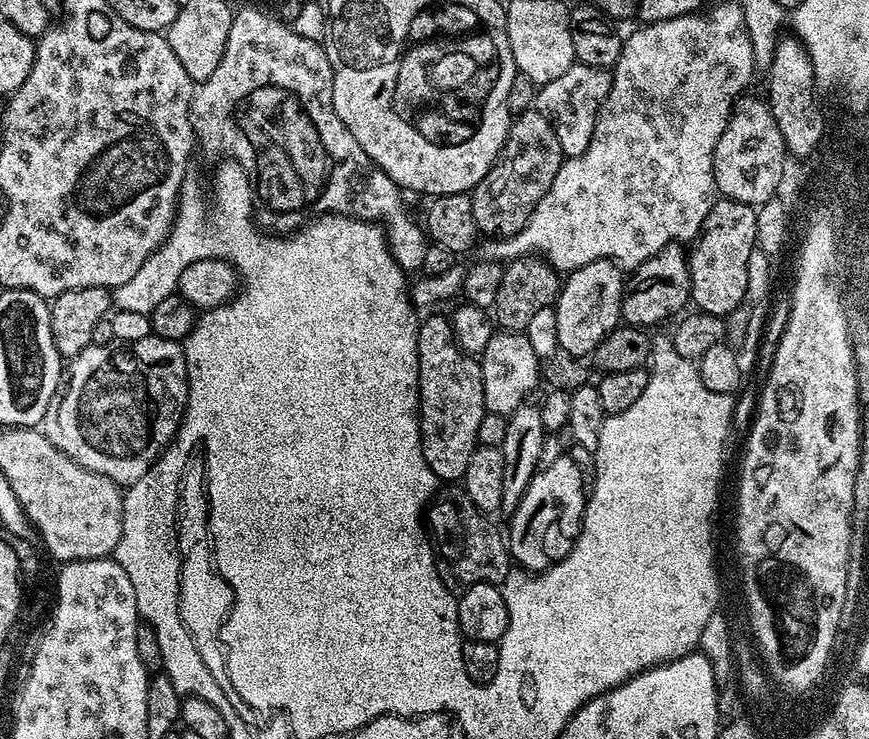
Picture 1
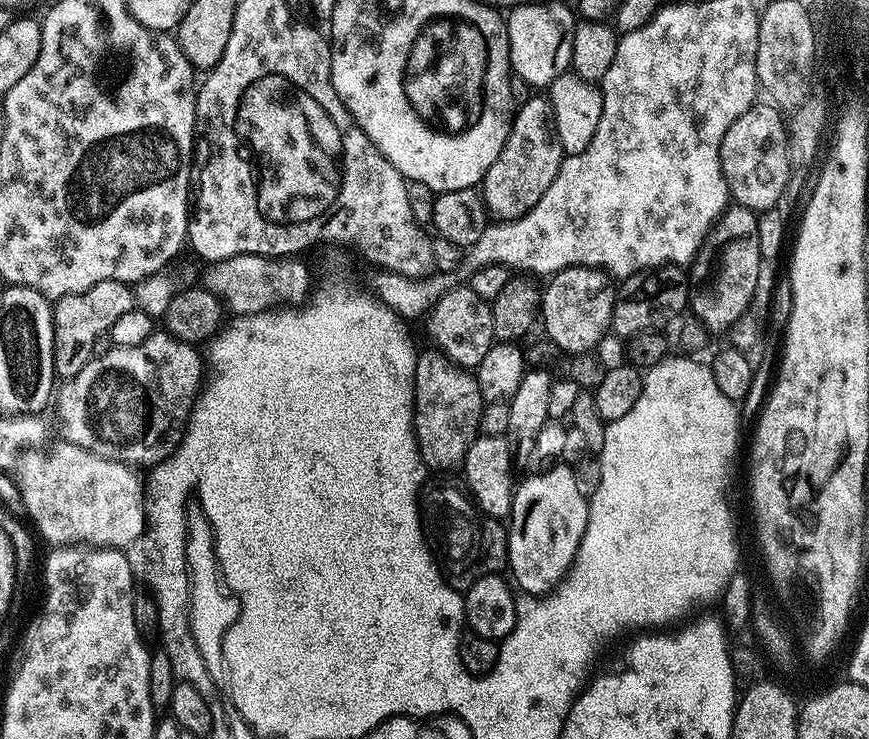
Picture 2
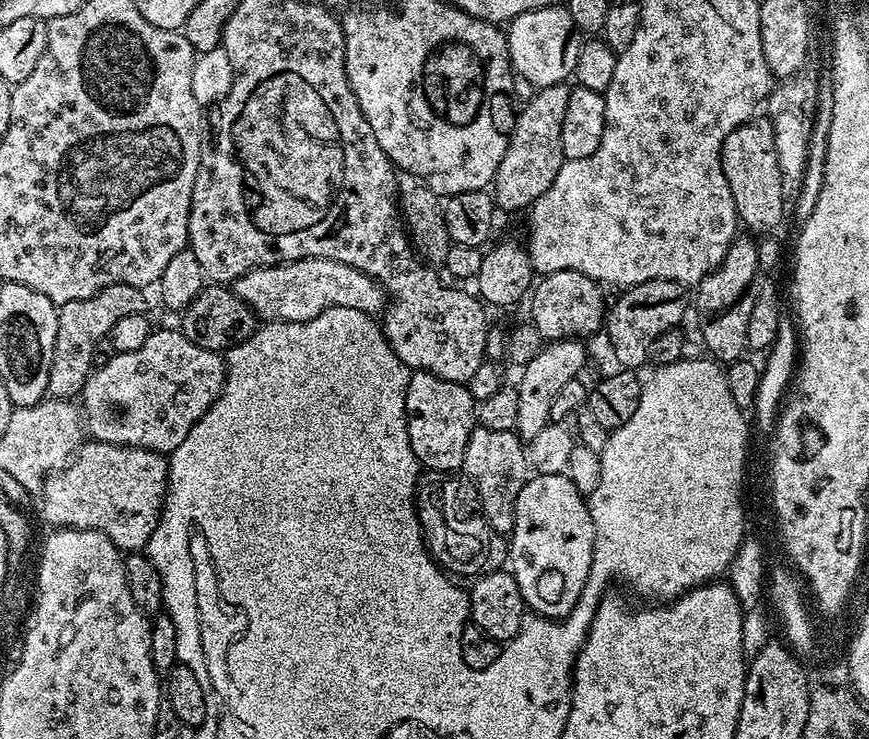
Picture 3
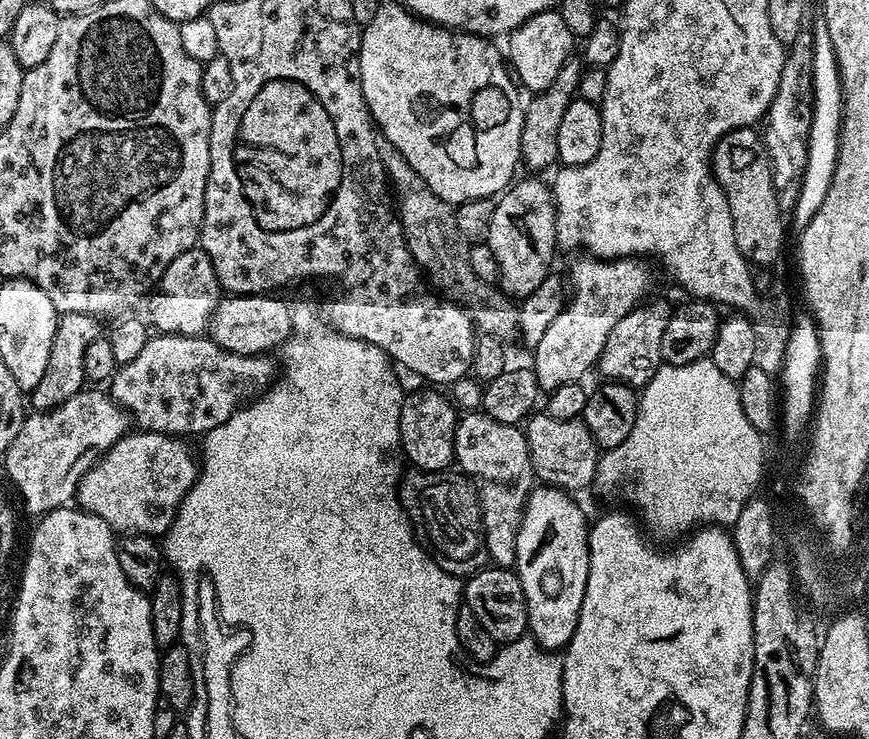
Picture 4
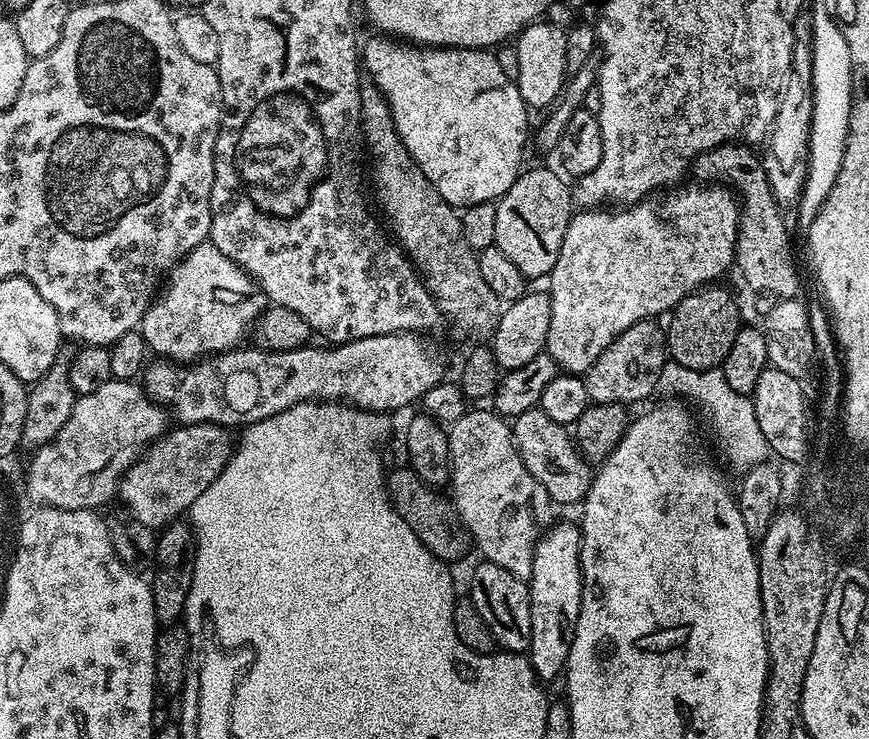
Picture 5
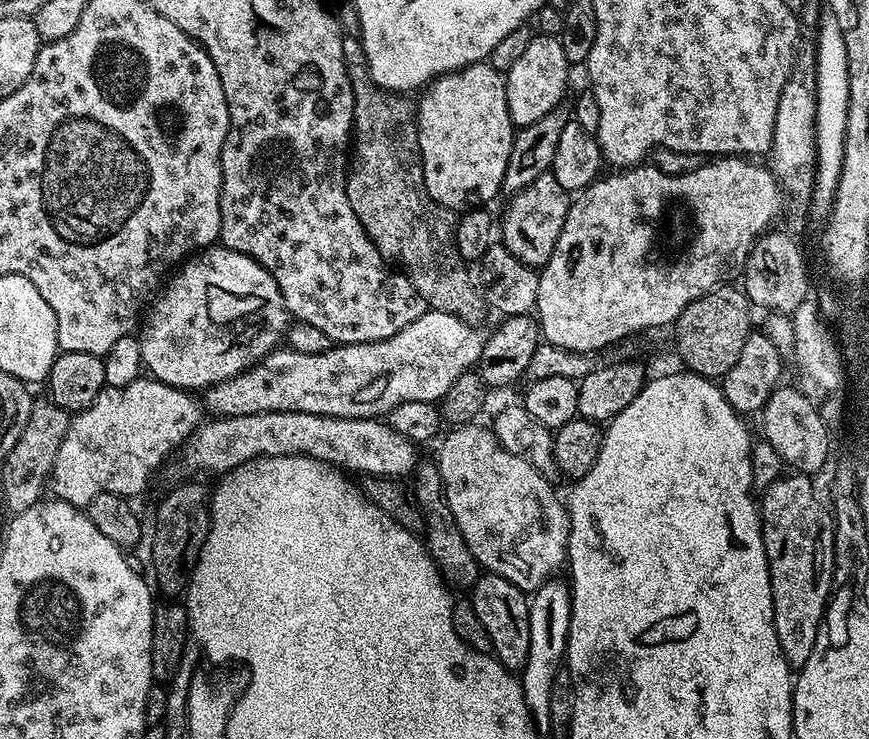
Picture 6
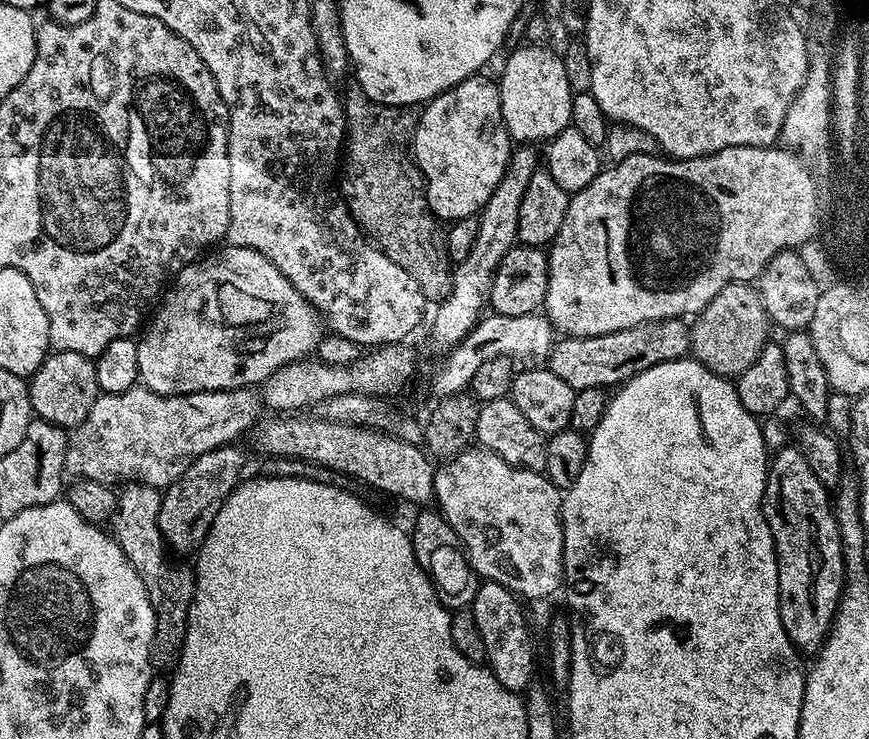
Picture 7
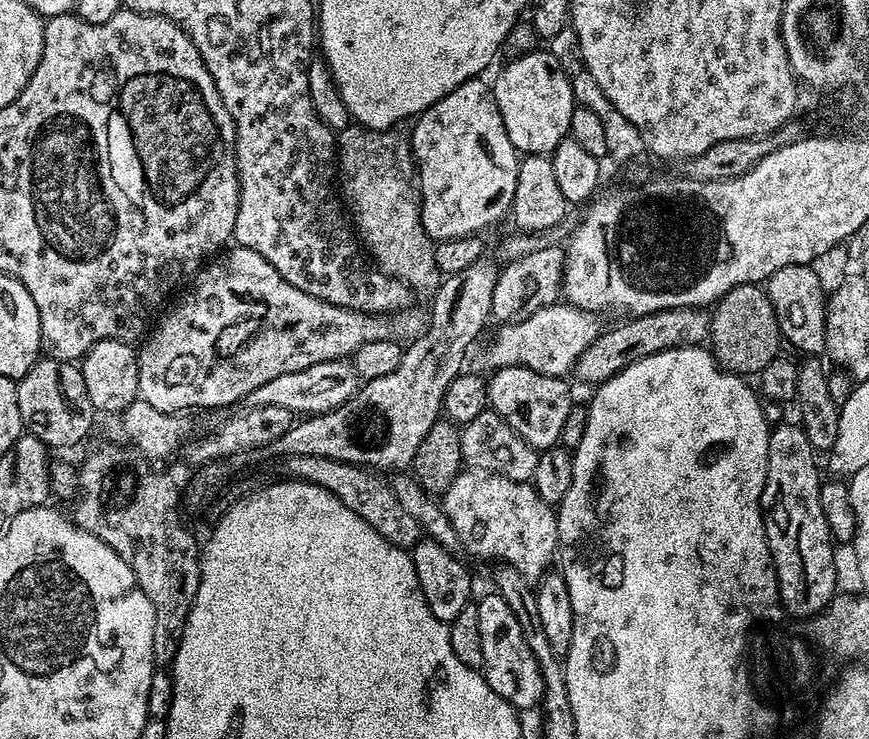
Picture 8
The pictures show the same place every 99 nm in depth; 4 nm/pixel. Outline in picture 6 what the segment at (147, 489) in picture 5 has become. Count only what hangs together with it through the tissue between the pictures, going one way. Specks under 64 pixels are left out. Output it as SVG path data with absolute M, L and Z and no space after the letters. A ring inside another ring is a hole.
M263 412L245 416L221 416L213 421L201 423L192 437L182 446L184 464L192 472L233 472L238 466L256 460L260 456L313 456L324 464L343 470L345 473L360 472L361 477L382 476L385 478L411 477L418 463L417 445L407 440L383 419L338 418L319 416L309 412Z

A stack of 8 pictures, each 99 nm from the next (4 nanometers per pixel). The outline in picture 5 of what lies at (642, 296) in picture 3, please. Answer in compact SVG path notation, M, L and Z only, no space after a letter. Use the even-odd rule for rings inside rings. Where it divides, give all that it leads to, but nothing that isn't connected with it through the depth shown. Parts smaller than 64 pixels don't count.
M643 320L630 330L618 334L602 354L583 373L584 385L589 401L594 404L623 404L633 406L644 400L660 383L660 371L666 363L666 336L661 325L652 320Z

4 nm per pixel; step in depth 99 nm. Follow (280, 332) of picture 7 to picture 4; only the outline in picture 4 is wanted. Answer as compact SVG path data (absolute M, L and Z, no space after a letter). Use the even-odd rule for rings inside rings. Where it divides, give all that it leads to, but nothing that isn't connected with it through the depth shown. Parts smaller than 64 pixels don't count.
M197 246L178 254L178 258L166 266L159 284L147 301L147 319L157 333L166 336L198 336L207 329L221 299L222 289L214 274L214 266L204 249Z

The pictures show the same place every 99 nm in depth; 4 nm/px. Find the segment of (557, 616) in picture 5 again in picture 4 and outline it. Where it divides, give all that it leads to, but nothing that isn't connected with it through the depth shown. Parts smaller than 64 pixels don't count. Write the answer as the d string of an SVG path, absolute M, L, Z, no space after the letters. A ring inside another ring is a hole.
M533 487L518 530L514 571L526 598L528 632L541 648L563 650L578 626L588 577L590 520L561 488Z

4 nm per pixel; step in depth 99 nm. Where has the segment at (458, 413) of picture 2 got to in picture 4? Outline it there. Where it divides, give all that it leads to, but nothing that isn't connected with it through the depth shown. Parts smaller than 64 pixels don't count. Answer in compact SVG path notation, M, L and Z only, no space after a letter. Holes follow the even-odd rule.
M424 386L421 392L409 391L402 402L400 448L413 469L420 472L446 472L456 458L456 421L458 409L443 391Z

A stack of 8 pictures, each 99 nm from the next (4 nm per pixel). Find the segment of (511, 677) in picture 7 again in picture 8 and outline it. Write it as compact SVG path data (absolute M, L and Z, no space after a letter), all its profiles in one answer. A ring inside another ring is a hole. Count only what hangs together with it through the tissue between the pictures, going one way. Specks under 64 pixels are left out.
M489 592L489 596L475 601L478 610L478 634L482 634L482 675L488 684L488 690L498 694L498 698L506 698L513 709L532 708L535 704L537 707L544 699L542 670L538 670L538 662L530 646L526 646L522 626L518 626L518 618L514 618L514 610L506 606L499 592Z

